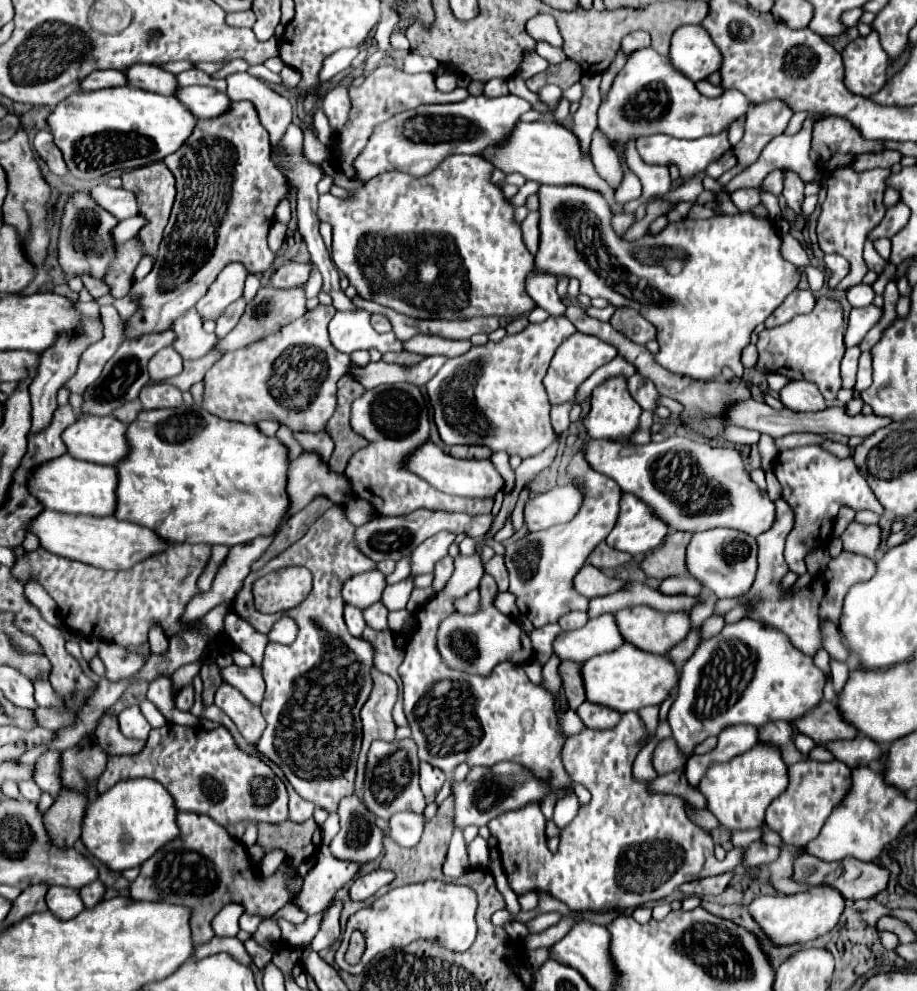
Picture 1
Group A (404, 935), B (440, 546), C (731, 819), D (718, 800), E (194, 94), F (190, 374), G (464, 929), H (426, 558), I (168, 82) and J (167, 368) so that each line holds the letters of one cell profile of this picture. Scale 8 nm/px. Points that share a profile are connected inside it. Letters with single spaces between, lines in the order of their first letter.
A G
B H
C D
E
F
I
J

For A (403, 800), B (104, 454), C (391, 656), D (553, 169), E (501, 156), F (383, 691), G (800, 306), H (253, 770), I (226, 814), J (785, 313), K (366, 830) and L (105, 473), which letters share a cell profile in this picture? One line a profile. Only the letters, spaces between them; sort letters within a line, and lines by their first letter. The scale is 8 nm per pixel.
A
B
C
D E
F
G J
H I
K
L

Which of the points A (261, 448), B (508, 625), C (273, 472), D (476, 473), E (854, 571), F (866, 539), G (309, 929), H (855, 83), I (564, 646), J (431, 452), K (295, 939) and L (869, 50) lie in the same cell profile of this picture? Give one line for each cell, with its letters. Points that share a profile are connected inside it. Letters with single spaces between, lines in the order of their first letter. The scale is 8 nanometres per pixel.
A C
B
D J
E
F
G K
H L
I

